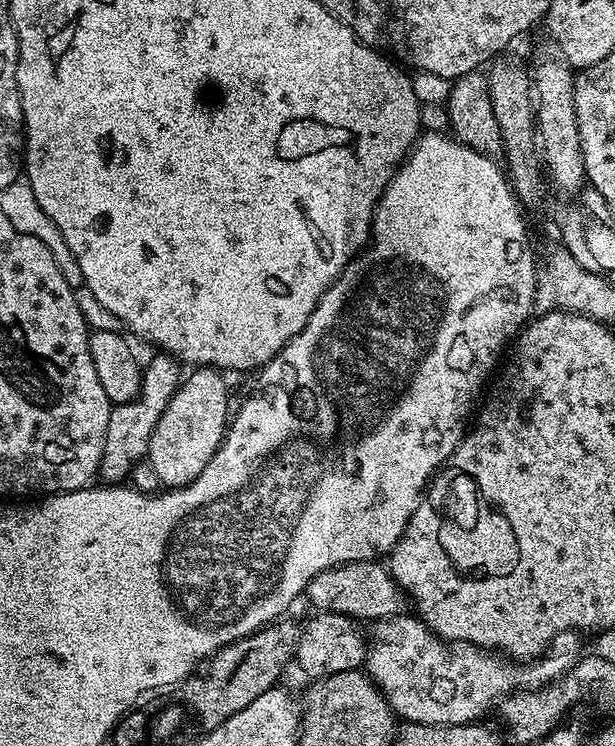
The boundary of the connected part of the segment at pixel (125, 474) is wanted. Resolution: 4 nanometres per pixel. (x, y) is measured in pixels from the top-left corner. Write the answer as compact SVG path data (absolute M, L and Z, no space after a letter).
M156 354L149 364L143 365L140 377L140 395L129 404L115 405L110 414L110 426L106 426L106 442L98 473L99 479L104 479L101 481L127 481L137 461L147 457L150 434L154 430L154 426L158 426L158 418L162 418L162 410L166 410L181 379L182 365L175 356Z

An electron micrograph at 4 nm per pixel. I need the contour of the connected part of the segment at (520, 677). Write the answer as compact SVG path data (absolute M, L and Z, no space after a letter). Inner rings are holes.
M401 614L398 616L392 616L389 620L375 621L375 623L371 625L371 628L372 636L370 632L370 639L366 644L367 675L372 677L372 681L376 683L376 687L379 688L383 696L388 699L388 705L391 706L393 713L395 713L401 721L409 724L471 724L479 721L481 717L483 717L480 715L482 715L492 703L493 707L497 701L505 696L508 696L512 692L525 692L526 690L534 690L535 688L545 688L545 686L552 683L553 680L559 680L561 676L565 676L565 674L582 659L582 651L580 652L581 637L577 635L575 631L558 634L558 638L554 638L552 640L551 646L548 647L547 652L545 652L543 656L537 656L536 659L531 662L517 662L495 650L479 648L473 644L458 642L457 640L445 642L441 640L435 632L431 632L431 630L428 629L428 625L425 624L423 620L412 614Z

